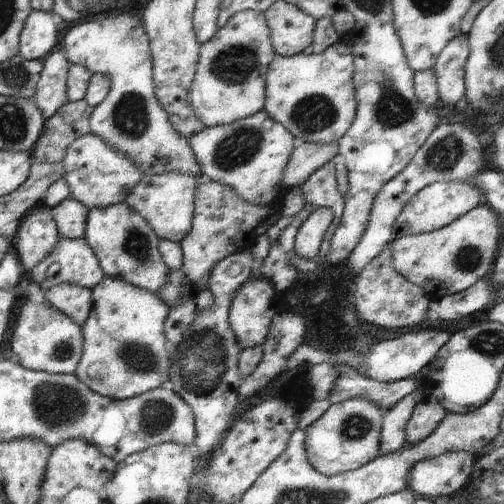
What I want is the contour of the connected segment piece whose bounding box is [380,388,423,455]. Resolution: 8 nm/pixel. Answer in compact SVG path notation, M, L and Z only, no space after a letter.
M420 390L402 398L392 409L384 412L381 429L381 455L400 451L407 446L405 431L414 408L423 400Z

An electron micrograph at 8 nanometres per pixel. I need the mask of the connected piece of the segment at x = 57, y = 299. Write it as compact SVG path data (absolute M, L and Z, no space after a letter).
M71 283L50 288L46 292L45 301L80 326L86 323L92 307L91 290Z

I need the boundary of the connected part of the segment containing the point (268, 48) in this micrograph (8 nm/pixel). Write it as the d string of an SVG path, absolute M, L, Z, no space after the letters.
M246 10L234 14L209 42L201 44L187 100L204 127L228 125L265 108L265 75L276 54L270 34L265 14Z

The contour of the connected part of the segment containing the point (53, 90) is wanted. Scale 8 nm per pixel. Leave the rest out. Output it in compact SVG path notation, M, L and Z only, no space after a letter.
M61 47L48 54L42 62L43 70L32 100L40 108L44 119L49 120L68 103L66 82L71 63Z

